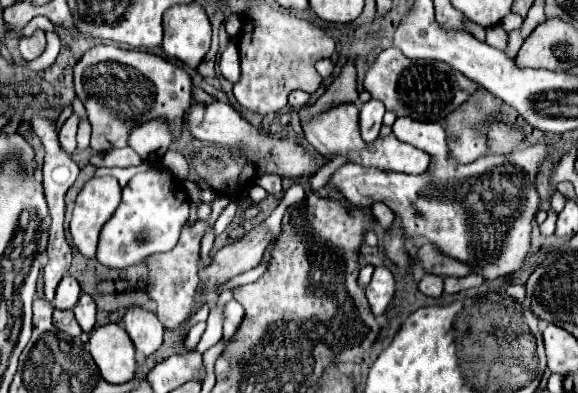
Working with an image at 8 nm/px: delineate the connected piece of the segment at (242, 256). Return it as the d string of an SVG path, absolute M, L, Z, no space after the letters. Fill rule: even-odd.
M256 225L252 231L248 231L242 239L226 245L214 255L214 263L206 269L210 281L204 283L204 303L212 309L218 301L216 289L230 281L234 275L244 273L252 267L256 267L262 261L264 249L272 243L272 237L264 231L262 225Z

